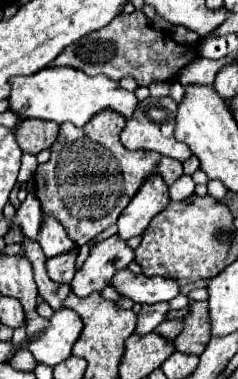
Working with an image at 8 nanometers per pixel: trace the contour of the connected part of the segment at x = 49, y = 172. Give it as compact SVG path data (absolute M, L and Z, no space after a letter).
M109 109L81 129L63 123L57 141L51 145L51 159L39 165L33 177L41 211L57 217L77 245L89 243L101 231L115 225L147 177L161 175L167 185L173 185L183 175L179 161L161 157L159 153L129 153L119 141L125 123L123 117L109 113Z

